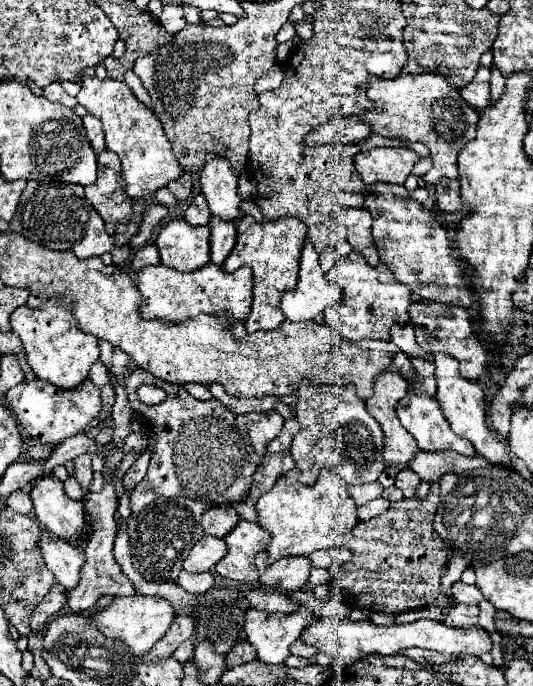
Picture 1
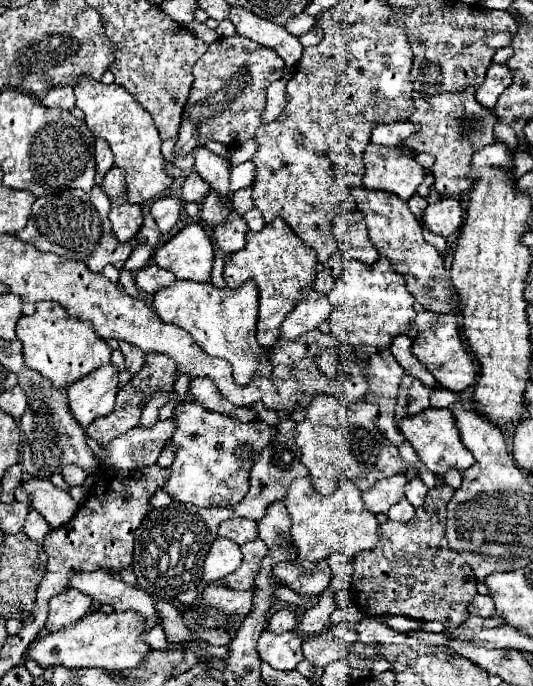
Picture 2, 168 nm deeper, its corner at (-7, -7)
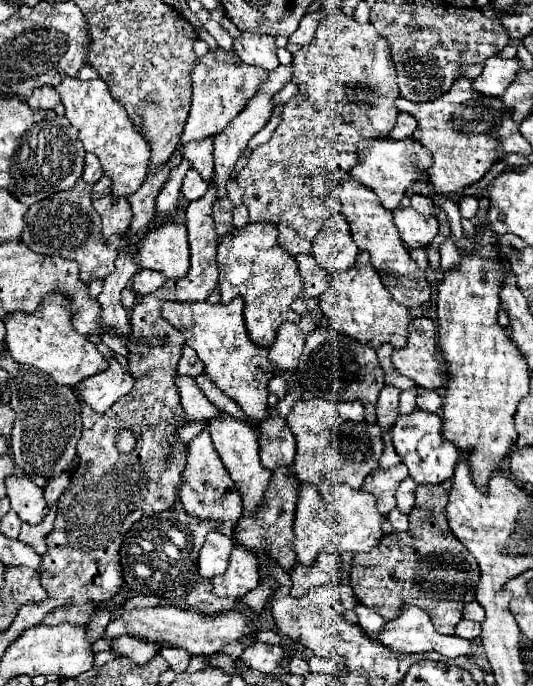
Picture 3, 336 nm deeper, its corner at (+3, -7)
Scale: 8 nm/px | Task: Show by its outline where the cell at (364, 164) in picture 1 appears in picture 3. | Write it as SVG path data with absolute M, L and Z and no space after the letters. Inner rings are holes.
M412 138L406 140L364 140L358 150L358 164L350 170L350 176L356 178L360 184L376 192L380 198L380 204L386 210L396 210L400 206L400 200L404 194L412 188L412 184L432 166L432 158L426 154L420 154L420 144L416 144Z

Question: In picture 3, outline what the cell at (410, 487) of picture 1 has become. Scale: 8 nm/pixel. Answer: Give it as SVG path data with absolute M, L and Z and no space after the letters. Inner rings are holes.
M406 478L400 482L398 492L396 492L396 500L398 500L398 508L404 514L410 514L410 510L414 508L414 494L416 494L416 482L412 478Z

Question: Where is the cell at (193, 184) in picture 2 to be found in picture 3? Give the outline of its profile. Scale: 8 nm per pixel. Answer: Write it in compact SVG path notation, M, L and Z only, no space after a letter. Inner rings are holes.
M190 168L188 174L186 174L186 178L184 178L184 184L182 184L180 192L182 192L188 200L198 200L206 190L208 190L208 182L202 180L200 174L198 174L194 168Z

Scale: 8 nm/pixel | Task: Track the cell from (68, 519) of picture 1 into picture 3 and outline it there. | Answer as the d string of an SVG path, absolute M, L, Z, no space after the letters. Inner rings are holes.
M8 476L6 496L10 498L12 510L26 524L40 524L42 518L48 514L48 504L44 500L42 488L38 488L26 476Z

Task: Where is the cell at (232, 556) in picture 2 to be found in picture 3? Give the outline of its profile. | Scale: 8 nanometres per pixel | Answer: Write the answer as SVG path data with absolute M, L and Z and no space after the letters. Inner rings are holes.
M216 530L208 532L206 542L200 550L200 558L198 558L200 576L212 580L214 576L220 576L222 572L226 572L232 548L234 548L234 542L230 538L222 536Z

